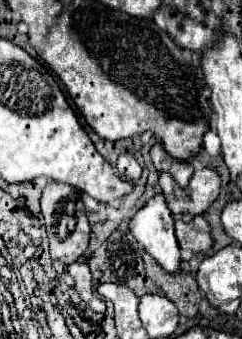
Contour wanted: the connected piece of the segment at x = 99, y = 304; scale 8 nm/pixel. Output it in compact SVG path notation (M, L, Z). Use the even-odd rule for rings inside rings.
M72 263L68 267L68 273L74 277L74 289L88 303L88 307L96 313L104 313L106 303L92 291L92 275L90 275L88 265L86 263Z

